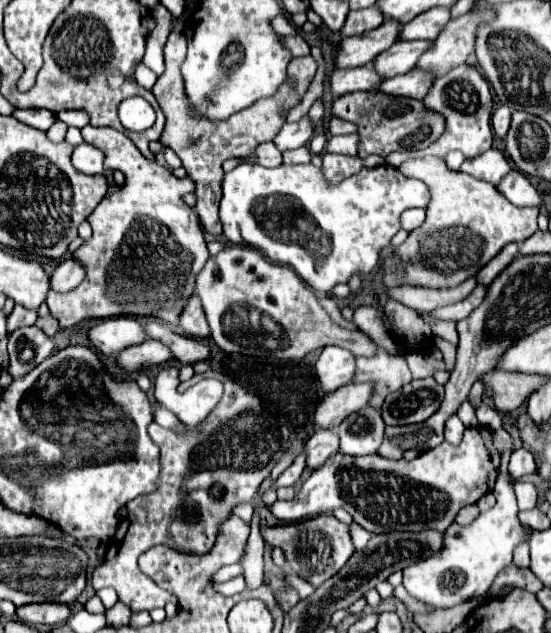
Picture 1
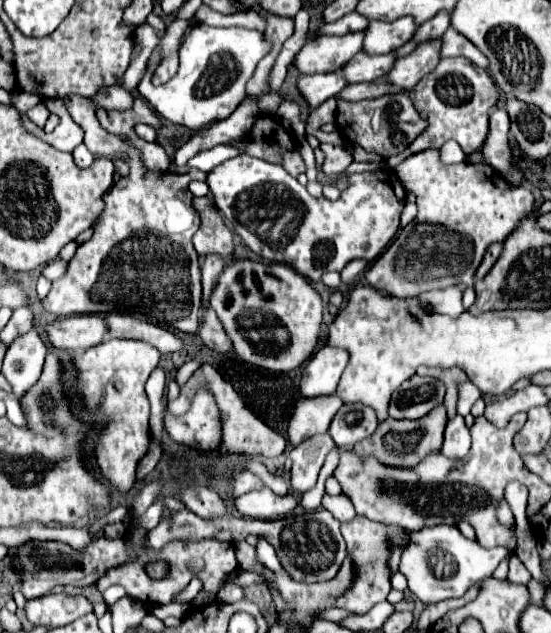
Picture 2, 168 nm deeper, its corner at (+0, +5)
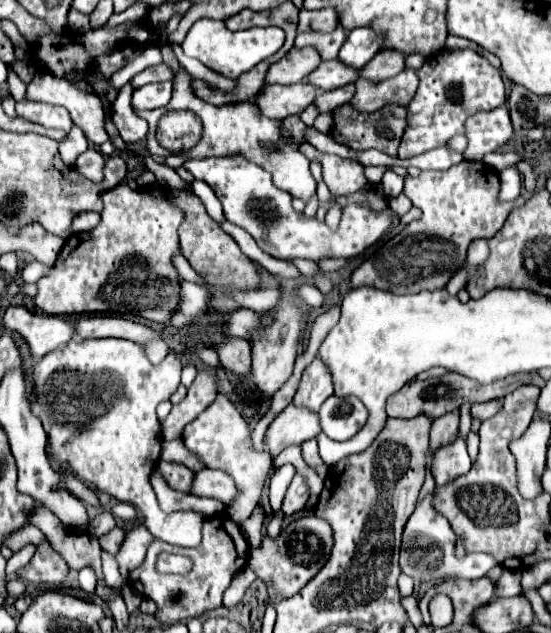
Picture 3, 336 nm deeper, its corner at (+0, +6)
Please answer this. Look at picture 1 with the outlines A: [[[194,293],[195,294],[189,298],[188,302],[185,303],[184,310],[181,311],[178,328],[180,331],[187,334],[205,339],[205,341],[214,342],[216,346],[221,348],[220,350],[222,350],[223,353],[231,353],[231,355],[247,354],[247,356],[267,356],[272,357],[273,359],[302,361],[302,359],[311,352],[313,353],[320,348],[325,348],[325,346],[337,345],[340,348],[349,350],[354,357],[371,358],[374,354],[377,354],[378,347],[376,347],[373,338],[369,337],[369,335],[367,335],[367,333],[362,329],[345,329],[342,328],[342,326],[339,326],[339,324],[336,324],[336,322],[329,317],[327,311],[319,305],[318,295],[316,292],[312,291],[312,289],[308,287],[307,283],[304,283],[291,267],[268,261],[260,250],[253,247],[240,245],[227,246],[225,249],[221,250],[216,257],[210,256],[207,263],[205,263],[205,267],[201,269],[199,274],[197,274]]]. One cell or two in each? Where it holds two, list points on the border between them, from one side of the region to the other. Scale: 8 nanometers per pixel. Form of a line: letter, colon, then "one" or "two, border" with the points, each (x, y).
A: two, border (195, 293), (208, 325), (209, 340)

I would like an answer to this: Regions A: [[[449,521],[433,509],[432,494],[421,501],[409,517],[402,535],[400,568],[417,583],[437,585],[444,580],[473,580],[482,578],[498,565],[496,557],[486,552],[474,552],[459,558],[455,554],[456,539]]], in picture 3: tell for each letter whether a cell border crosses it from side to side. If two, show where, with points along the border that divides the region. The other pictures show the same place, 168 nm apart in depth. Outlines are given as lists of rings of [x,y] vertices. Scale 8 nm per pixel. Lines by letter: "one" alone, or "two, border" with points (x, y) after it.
A: one

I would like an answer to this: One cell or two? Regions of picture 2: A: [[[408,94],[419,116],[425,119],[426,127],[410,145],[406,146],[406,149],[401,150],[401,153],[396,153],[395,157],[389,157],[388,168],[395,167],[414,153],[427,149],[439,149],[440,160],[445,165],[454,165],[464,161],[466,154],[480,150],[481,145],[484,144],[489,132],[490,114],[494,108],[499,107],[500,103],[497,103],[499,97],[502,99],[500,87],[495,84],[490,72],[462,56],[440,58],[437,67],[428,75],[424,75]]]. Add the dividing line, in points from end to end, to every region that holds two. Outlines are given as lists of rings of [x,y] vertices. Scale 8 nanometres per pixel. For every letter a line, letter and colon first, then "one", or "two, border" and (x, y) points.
A: two, border (439, 149), (447, 140), (453, 139), (466, 153)

